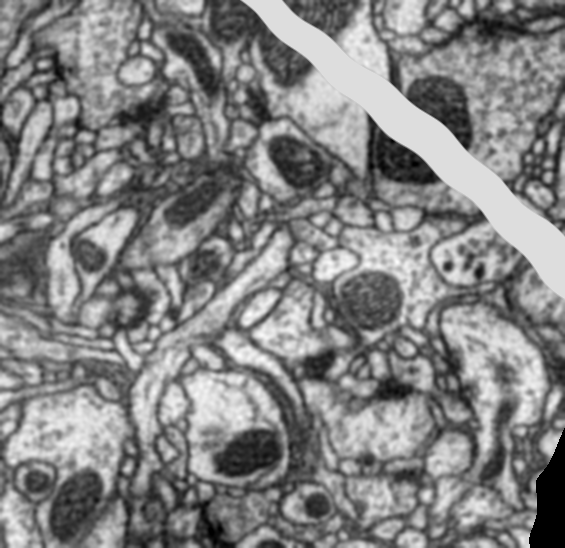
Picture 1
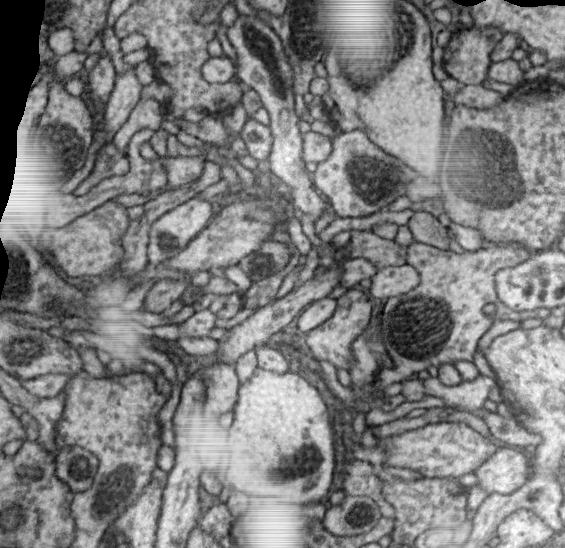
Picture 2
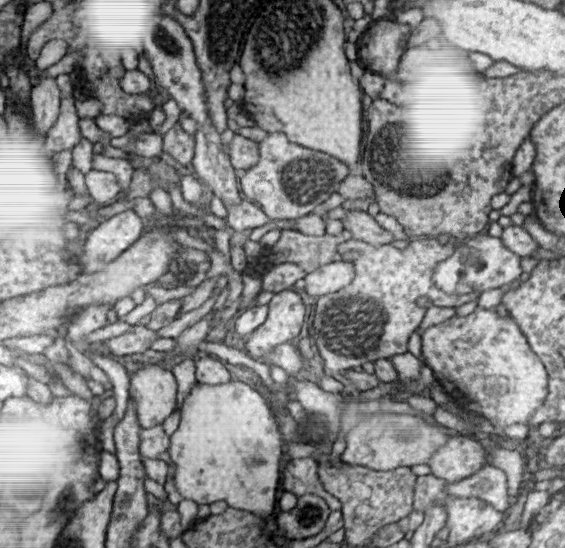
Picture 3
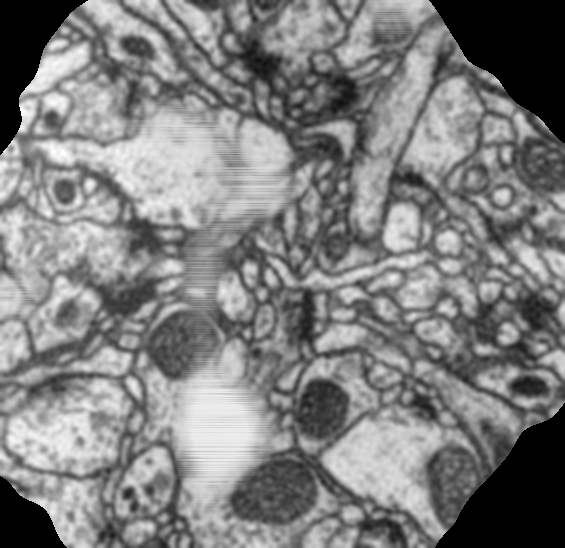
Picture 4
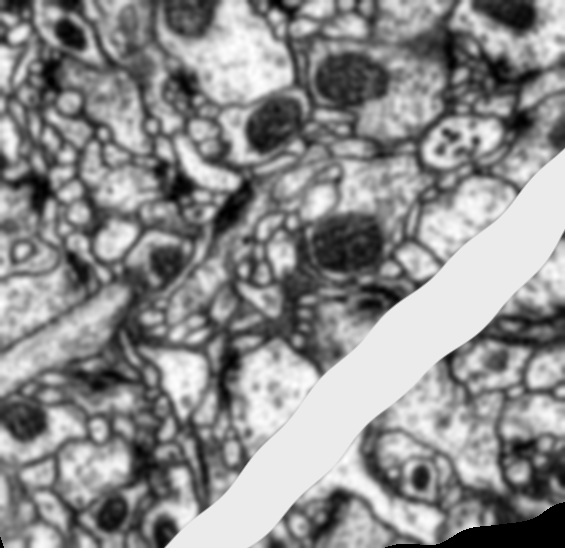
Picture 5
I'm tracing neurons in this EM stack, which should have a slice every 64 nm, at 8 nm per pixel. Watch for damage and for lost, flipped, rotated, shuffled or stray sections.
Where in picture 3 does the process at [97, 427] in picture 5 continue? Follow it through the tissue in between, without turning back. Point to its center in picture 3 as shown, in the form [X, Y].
[37, 390]

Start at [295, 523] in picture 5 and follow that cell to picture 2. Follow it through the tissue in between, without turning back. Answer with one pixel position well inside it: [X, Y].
[218, 521]

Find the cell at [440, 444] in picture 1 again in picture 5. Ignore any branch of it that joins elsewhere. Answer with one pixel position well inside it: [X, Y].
[554, 364]

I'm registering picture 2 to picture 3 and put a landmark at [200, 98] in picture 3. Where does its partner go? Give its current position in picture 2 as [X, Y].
[281, 91]

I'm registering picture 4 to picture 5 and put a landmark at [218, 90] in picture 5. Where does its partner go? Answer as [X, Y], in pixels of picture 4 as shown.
[394, 419]

